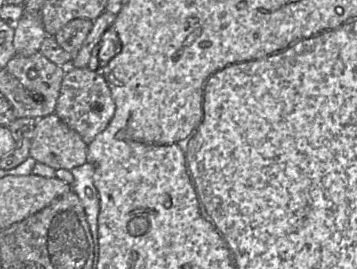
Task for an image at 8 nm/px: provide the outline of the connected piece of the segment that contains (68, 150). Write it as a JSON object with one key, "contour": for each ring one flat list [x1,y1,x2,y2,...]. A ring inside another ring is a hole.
{"contour":[[55,113,35,123,29,157,54,170,80,166,87,162,88,144]]}

